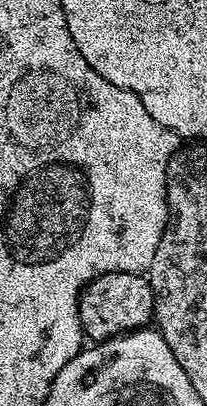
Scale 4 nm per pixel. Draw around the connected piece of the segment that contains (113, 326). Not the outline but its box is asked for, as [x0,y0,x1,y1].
[79,273,155,343]

